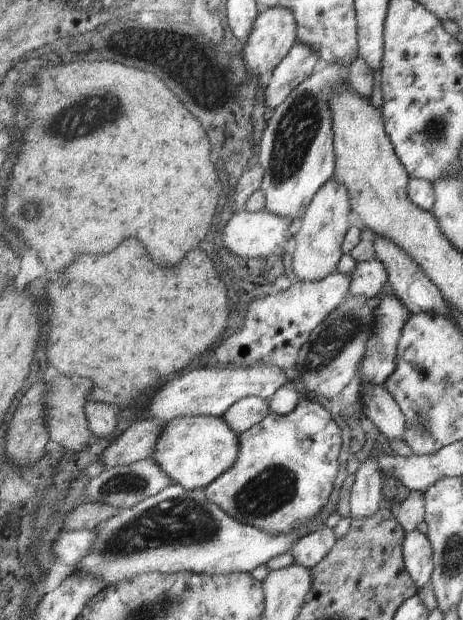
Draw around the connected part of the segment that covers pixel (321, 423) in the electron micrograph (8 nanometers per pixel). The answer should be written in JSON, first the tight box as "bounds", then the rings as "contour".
{"bounds":[205,397,340,534],"contour":[[[302,397],[288,415],[270,413],[264,421],[251,427],[250,431],[239,434],[239,439],[241,446],[237,462],[205,487],[208,499],[242,523],[274,534],[287,534],[306,523],[306,520],[314,519],[332,491],[338,465],[336,457],[340,449],[340,431],[330,419],[328,411],[322,409],[318,402]]]}

